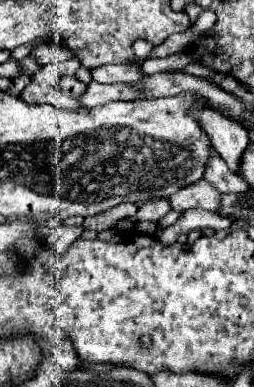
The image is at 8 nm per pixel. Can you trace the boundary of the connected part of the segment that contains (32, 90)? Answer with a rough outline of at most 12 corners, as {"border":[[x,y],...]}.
{"border":[[78,58],[44,66],[30,78],[22,100],[78,110],[82,104],[58,88],[62,74],[74,76]]}

